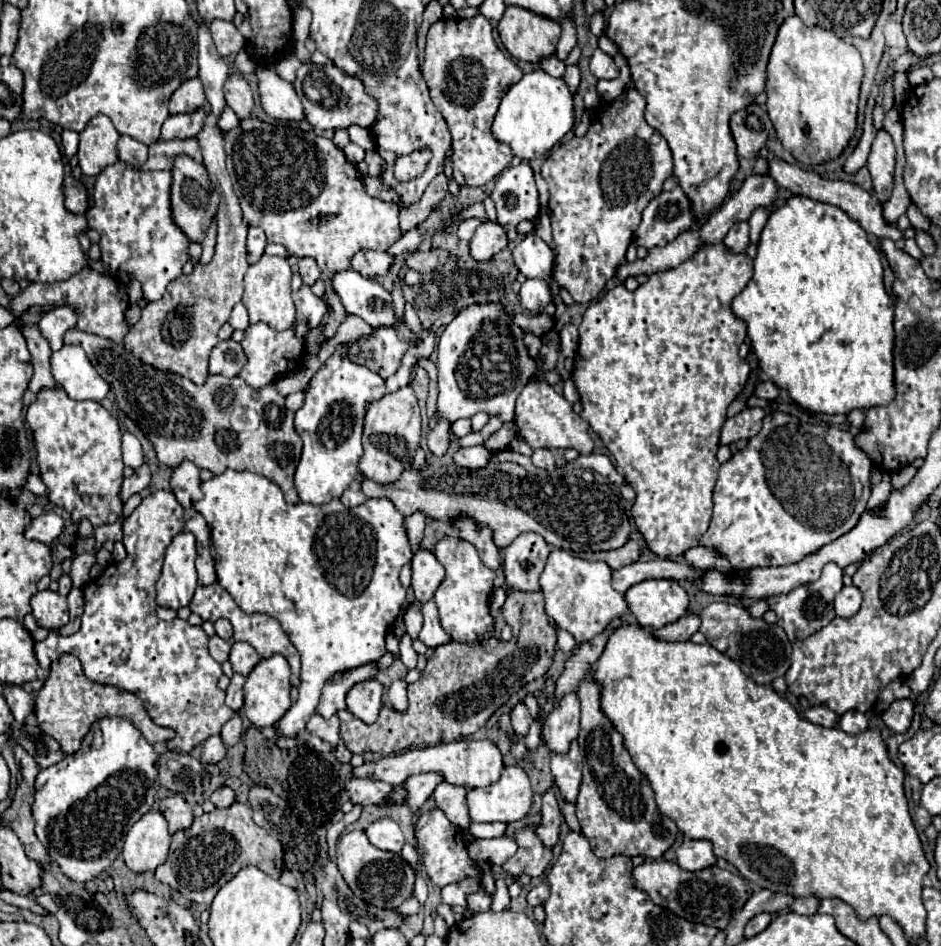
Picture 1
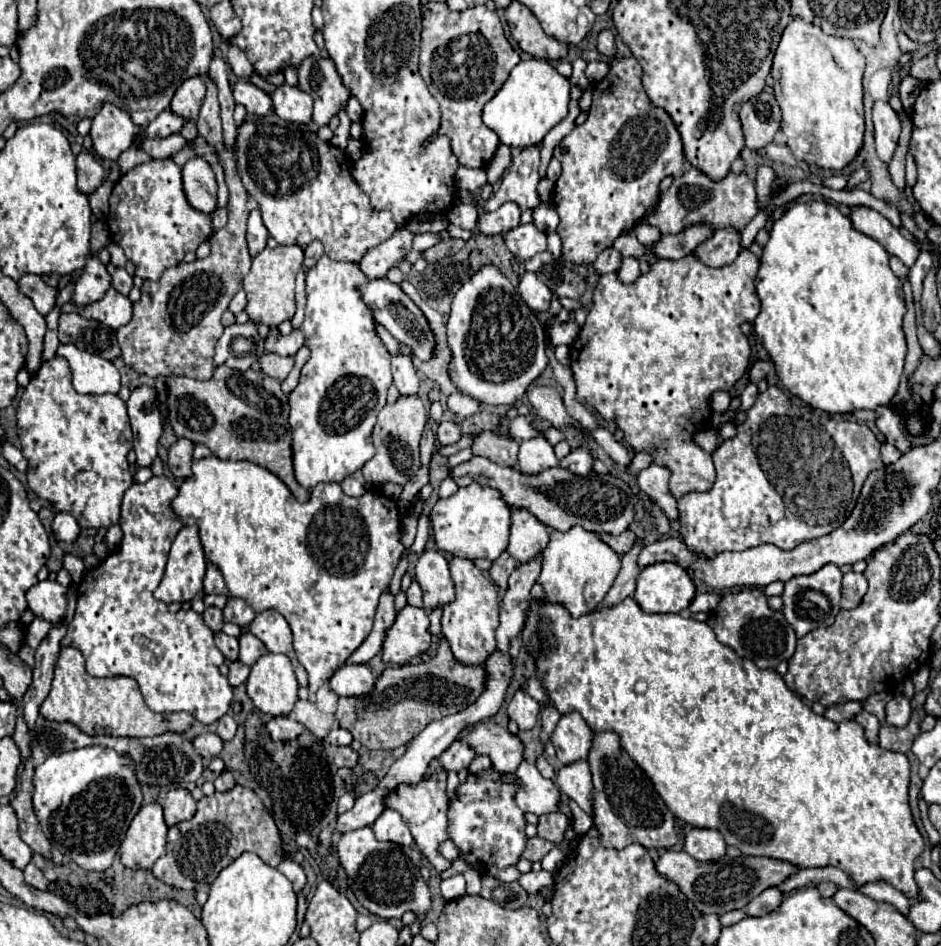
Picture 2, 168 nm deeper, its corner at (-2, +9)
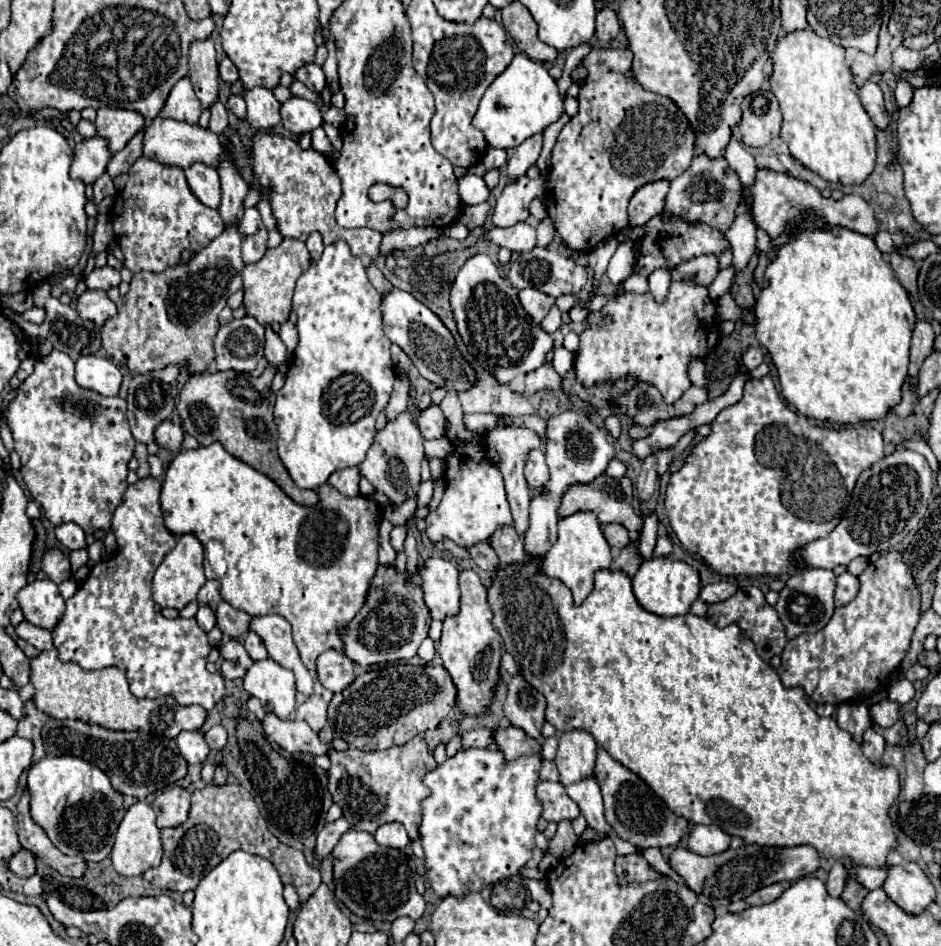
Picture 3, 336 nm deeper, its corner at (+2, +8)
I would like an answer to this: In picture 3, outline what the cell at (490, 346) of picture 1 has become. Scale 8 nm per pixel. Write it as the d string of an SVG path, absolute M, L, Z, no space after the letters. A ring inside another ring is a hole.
M473 255L459 269L451 285L451 307L469 353L489 369L499 383L509 383L515 375L529 373L545 363L547 351L553 349L553 339L523 311L515 287L503 279L495 263L485 255Z

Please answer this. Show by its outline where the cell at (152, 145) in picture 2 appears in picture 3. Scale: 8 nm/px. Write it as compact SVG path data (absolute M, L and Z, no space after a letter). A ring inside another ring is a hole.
M155 117L147 127L145 127L145 135L143 135L143 157L159 161L163 165L169 167L181 167L187 169L193 163L205 163L207 167L217 169L219 161L223 155L229 155L233 159L233 165L237 167L237 155L235 155L235 147L231 143L229 137L225 137L225 141L219 139L219 133L213 133L211 129L203 129L201 125L191 125L185 121L175 121L175 119L167 119L167 117Z

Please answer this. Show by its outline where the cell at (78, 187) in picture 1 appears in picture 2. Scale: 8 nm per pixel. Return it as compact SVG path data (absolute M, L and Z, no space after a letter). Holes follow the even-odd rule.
M93 154L77 156L77 190L81 194L93 194L103 182L103 168Z

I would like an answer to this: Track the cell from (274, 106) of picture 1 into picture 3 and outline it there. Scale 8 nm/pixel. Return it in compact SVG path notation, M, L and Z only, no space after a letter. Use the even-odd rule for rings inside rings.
M291 97L287 103L283 103L281 119L283 119L283 127L295 135L311 133L313 129L324 124L317 105L301 97Z

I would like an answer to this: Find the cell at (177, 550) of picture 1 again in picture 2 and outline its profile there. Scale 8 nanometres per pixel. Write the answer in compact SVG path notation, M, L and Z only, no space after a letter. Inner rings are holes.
M183 526L179 530L177 538L173 540L163 580L153 594L157 600L161 600L165 604L189 602L203 590L203 584L201 584L203 576L205 576L205 556L203 556L203 546L199 540L199 528L197 526Z

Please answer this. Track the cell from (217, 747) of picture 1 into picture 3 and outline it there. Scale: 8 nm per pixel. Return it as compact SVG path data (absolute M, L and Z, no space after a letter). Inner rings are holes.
M181 731L175 741L179 747L179 753L185 757L185 761L189 765L203 763L209 755L209 747L207 747L201 731Z

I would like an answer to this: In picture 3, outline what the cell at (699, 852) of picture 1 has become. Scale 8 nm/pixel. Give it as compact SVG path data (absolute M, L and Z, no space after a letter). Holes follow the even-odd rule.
M695 825L689 835L689 849L699 855L717 855L729 849L731 835L717 825Z

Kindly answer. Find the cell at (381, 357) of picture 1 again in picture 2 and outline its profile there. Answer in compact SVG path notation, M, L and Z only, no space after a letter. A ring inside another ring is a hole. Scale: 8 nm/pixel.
M401 346L401 354L391 354L391 370L395 386L399 388L401 394L417 394L419 378L405 346Z

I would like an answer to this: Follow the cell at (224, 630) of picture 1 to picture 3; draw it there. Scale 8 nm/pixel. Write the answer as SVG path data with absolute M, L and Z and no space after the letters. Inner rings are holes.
M221 601L217 607L217 627L227 635L227 637L243 637L249 631L249 623L251 623L251 615L247 615L245 611L233 609L229 603Z

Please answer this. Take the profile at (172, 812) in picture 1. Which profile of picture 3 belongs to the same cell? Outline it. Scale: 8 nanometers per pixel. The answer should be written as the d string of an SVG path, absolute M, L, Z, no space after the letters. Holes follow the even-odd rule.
M176 785L163 789L155 797L153 809L157 813L159 829L177 827L185 823L189 815L189 791Z

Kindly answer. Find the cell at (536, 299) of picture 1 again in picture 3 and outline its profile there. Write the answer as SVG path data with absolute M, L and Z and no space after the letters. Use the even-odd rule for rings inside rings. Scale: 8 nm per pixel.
M533 287L519 291L519 301L535 323L541 323L543 317L549 313L551 305L555 303L555 299L551 299L549 295L543 295L541 291L535 291Z

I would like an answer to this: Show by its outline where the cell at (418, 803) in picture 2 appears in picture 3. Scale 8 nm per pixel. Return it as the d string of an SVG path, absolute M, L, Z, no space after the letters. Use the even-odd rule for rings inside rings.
M415 735L405 745L389 747L385 751L361 751L349 747L345 751L329 749L331 767L327 771L329 793L333 801L343 809L343 817L355 831L373 833L385 823L399 821L405 825L409 839L419 839L419 799L427 795L421 779L427 769L435 767L433 753L421 735Z

